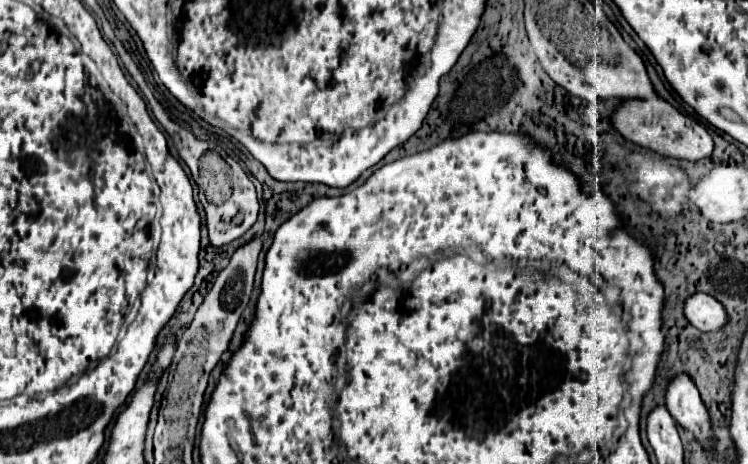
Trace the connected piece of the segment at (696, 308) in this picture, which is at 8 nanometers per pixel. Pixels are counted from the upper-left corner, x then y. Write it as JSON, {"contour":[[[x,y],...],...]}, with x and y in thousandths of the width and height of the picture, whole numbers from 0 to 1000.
{"contour":[[[926,634],[916,647],[918,690],[937,716],[956,716],[975,690],[969,664],[948,634]]]}

